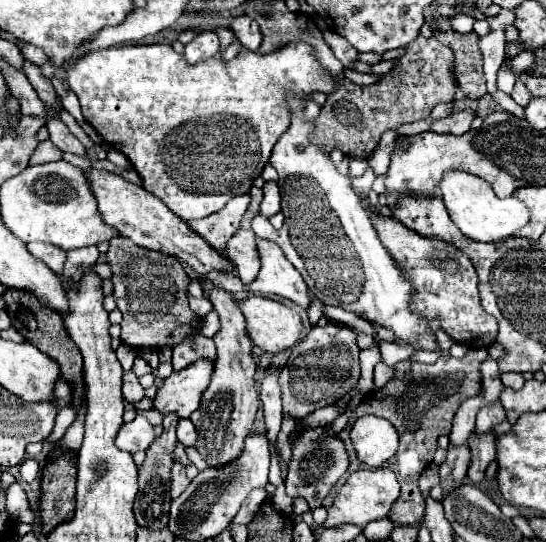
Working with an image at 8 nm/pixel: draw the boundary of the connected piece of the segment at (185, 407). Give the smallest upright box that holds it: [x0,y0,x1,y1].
[153,359,213,417]

